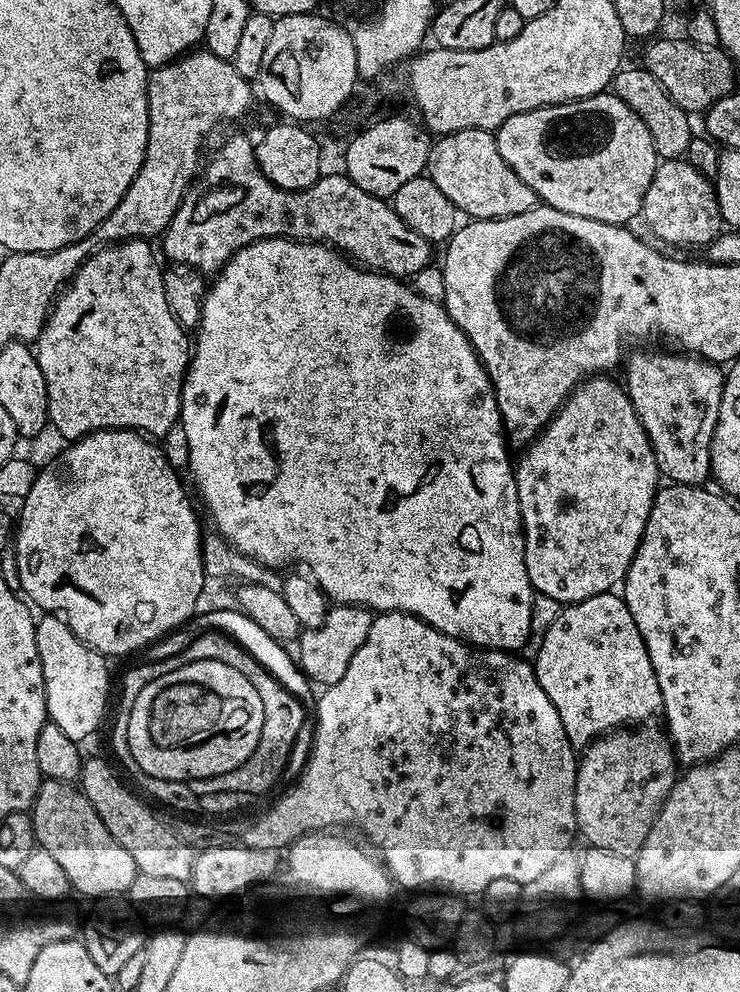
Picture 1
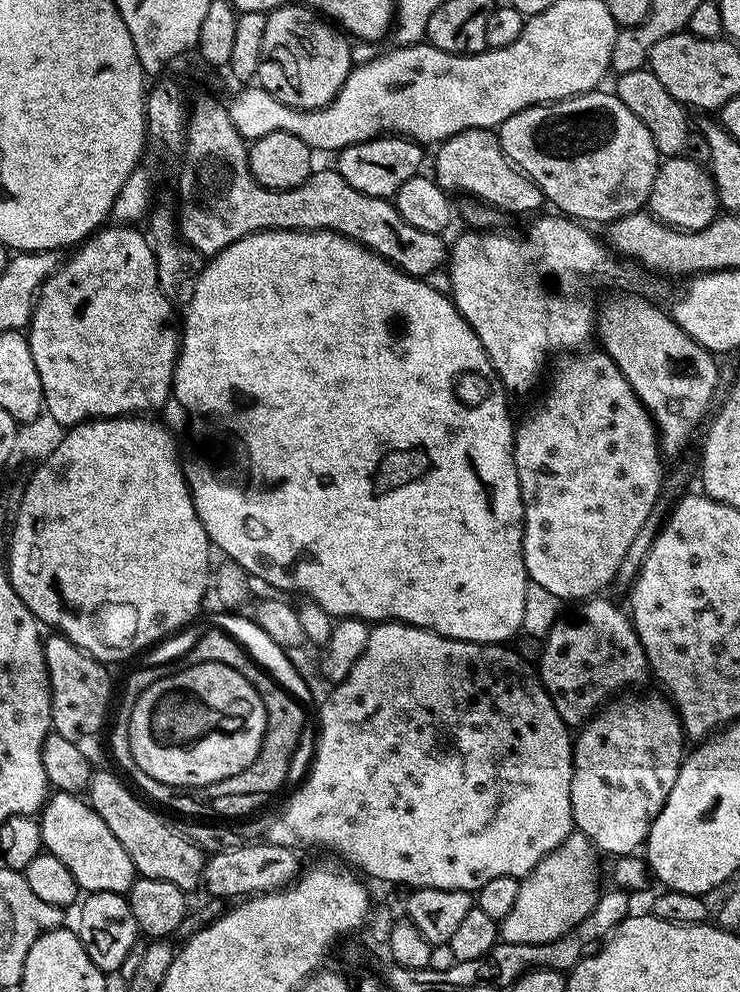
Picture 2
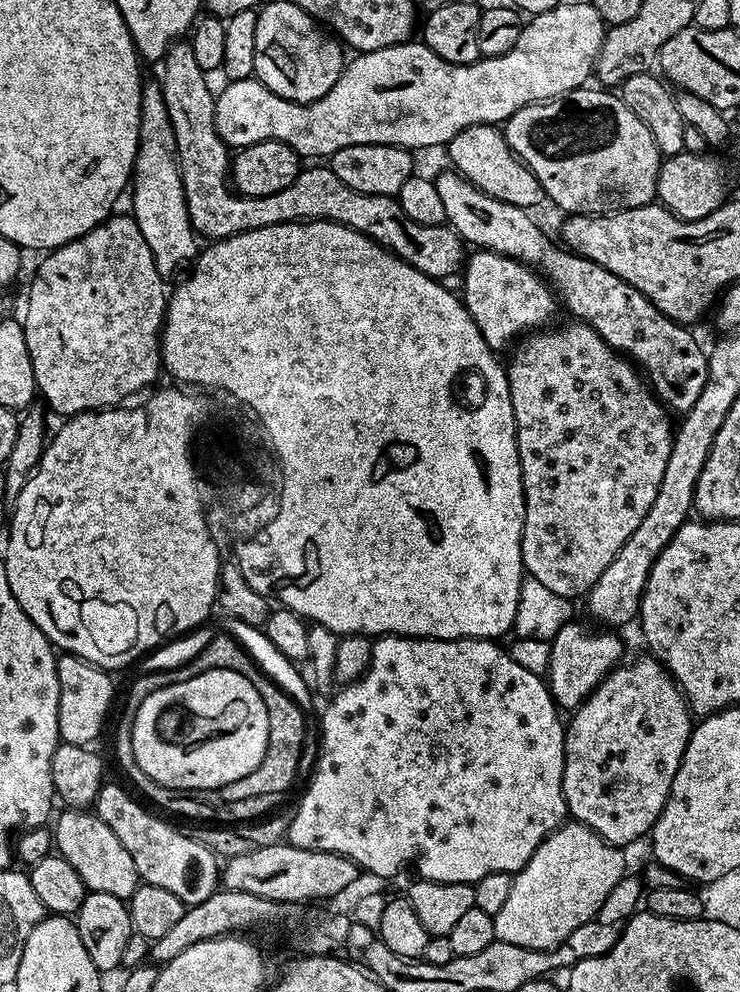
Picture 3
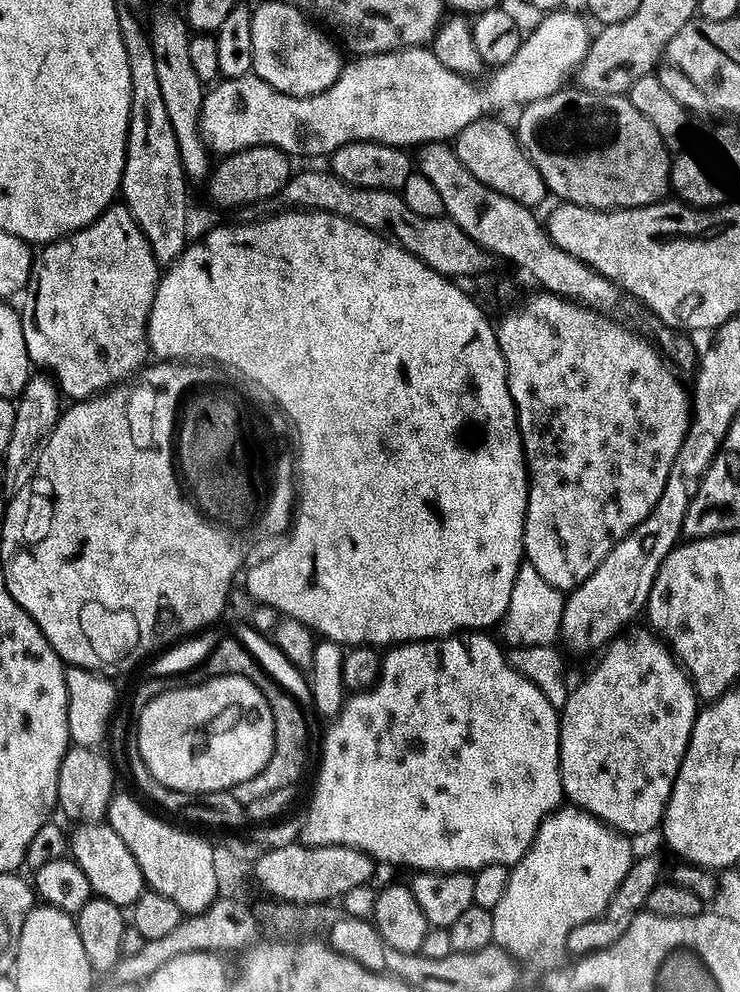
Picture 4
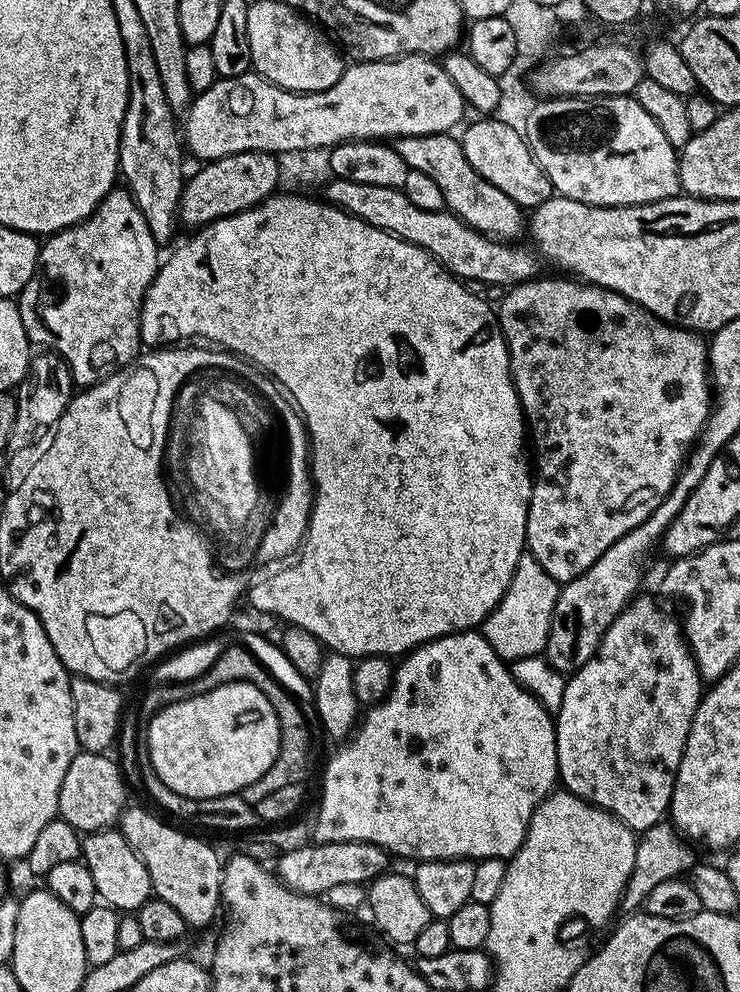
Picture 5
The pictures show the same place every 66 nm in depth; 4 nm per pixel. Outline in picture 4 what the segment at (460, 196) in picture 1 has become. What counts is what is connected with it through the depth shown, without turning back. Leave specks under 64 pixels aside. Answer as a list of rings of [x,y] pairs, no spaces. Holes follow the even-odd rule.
[[[481,118],[470,122],[470,126],[455,136],[454,147],[462,166],[466,166],[478,182],[498,190],[498,194],[506,194],[506,198],[514,198],[514,202],[533,210],[539,209],[544,199],[549,199],[550,193],[542,174],[538,174],[538,166],[530,162],[515,131],[509,125],[507,128],[500,118]]]

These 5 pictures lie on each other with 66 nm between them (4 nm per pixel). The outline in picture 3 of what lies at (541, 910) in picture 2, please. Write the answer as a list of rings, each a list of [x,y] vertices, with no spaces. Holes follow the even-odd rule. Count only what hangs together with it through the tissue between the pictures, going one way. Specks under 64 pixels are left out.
[[[561,824],[534,850],[523,870],[513,875],[507,901],[494,918],[496,939],[536,951],[563,945],[578,926],[597,919],[606,896],[626,875],[620,852],[584,824]]]

